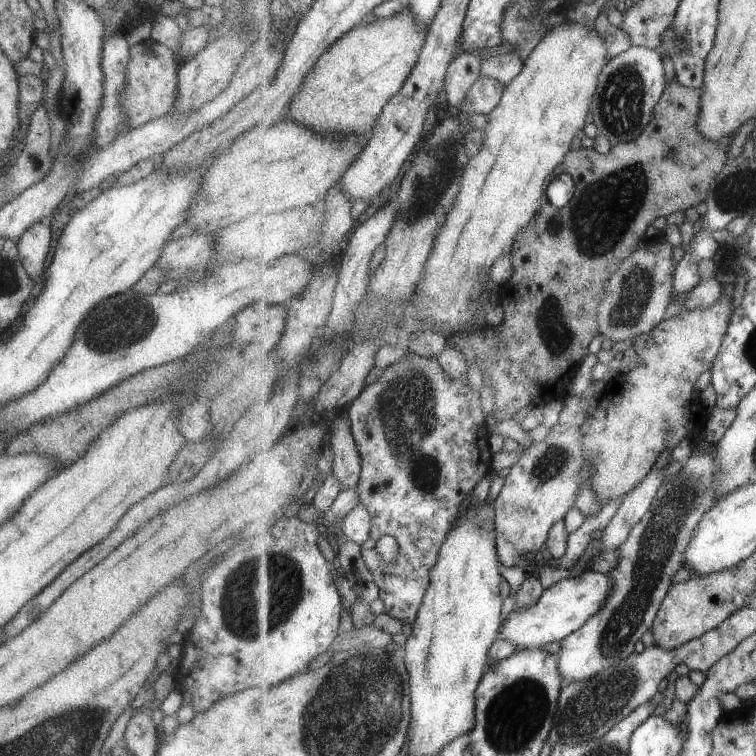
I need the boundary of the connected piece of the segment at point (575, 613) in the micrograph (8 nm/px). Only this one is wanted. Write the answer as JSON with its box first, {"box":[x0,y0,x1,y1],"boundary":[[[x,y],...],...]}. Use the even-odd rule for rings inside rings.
{"box":[499,569,615,651],"boundary":[[[586,569],[576,577],[561,579],[545,589],[537,604],[523,610],[513,609],[503,622],[499,636],[511,642],[517,651],[541,649],[545,644],[565,640],[605,606],[613,588],[615,584],[608,574],[591,569]]]}

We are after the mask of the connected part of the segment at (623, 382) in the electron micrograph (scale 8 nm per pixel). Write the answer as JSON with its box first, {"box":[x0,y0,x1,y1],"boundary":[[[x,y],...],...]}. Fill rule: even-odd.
{"box":[582,296,733,506],"boundary":[[[723,296],[717,304],[705,310],[691,310],[673,318],[664,319],[651,332],[636,337],[633,343],[638,355],[638,365],[626,373],[619,373],[605,384],[599,408],[589,422],[582,424],[583,444],[597,472],[592,479],[592,490],[601,506],[616,496],[629,494],[657,462],[663,448],[677,448],[683,440],[695,440],[704,434],[713,405],[707,394],[697,391],[697,380],[705,370],[712,369],[722,348],[722,342],[730,326],[733,297]]]}

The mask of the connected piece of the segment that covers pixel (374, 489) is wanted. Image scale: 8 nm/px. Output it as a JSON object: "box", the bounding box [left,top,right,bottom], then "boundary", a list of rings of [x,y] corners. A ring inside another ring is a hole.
{"box":[346,352,493,627],"boundary":[[[409,352],[407,359],[385,368],[378,380],[367,385],[346,409],[362,458],[362,473],[357,486],[360,502],[367,507],[372,518],[370,537],[362,544],[364,559],[375,582],[383,584],[389,566],[381,562],[375,548],[381,538],[392,536],[400,544],[400,555],[407,564],[411,562],[411,604],[385,604],[386,617],[398,620],[401,625],[412,627],[415,624],[447,534],[468,503],[471,492],[492,471],[493,454],[489,450],[489,437],[485,434],[487,424],[481,412],[480,393],[473,392],[467,381],[465,376],[455,382],[443,374],[439,360],[434,362]]]}

